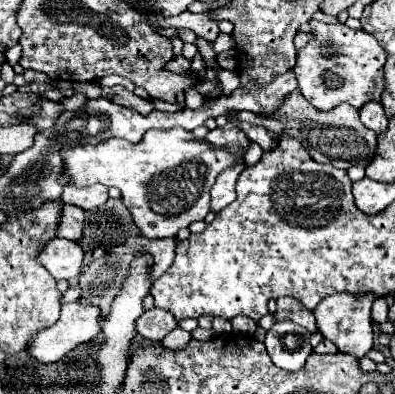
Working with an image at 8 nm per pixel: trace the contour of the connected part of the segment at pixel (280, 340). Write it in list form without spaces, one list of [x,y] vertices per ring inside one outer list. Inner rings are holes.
[[[283,320],[273,324],[273,328],[267,332],[265,348],[275,366],[287,372],[297,372],[305,366],[307,356],[313,352],[309,338],[311,334],[307,328],[297,326],[291,320]]]

